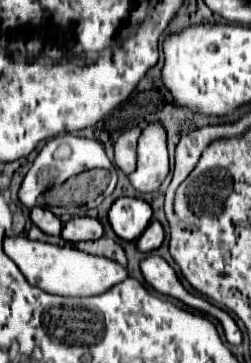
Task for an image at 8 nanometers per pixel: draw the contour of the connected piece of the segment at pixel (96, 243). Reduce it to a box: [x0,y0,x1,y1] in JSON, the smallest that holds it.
[76,238,126,266]

